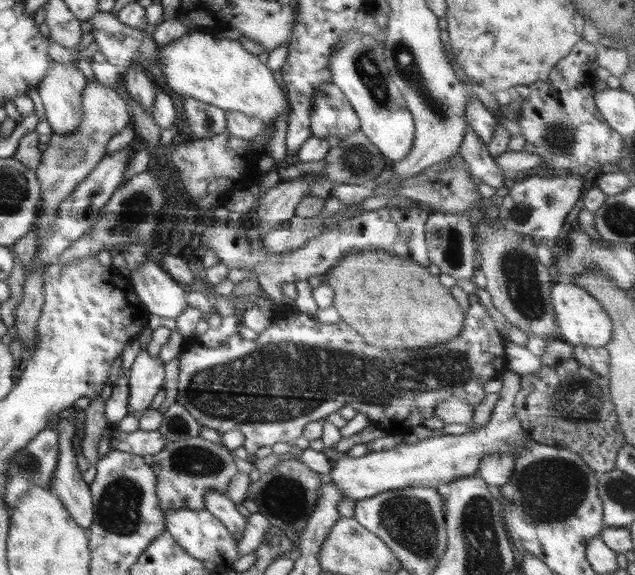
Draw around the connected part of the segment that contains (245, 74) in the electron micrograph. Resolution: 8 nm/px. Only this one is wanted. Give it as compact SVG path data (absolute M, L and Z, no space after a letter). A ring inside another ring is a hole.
M194 28L171 43L160 46L160 65L162 77L168 89L180 97L194 97L204 103L213 104L220 109L236 110L260 118L264 123L276 121L279 115L289 117L290 103L276 80L272 70L268 69L265 60L248 52L238 40L231 40L215 35L213 30Z

